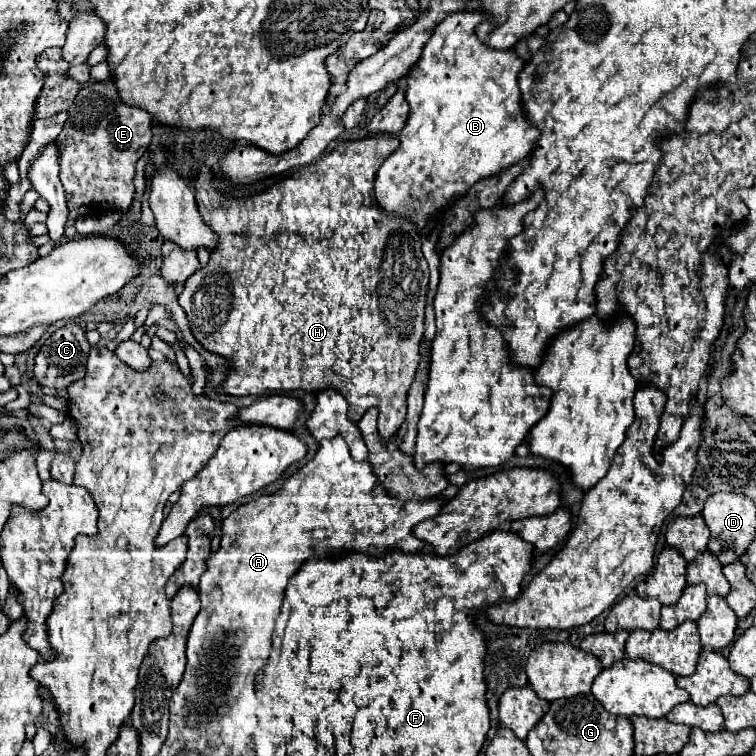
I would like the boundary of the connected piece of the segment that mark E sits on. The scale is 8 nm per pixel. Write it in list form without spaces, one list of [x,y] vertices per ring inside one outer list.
[[[111,78],[105,82],[91,82],[83,86],[75,96],[73,106],[69,108],[69,118],[57,142],[61,148],[59,176],[67,194],[69,218],[77,220],[83,216],[103,216],[107,212],[127,212],[135,194],[135,162],[143,156],[151,142],[151,114],[147,114],[147,110],[139,110],[137,106],[123,106],[115,94],[115,82],[111,82]]]

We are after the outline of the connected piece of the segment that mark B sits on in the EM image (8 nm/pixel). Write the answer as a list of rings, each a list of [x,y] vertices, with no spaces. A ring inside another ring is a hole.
[[[485,10],[451,12],[441,26],[435,28],[419,62],[407,74],[405,98],[411,106],[409,120],[399,134],[401,146],[385,158],[377,172],[375,196],[387,212],[409,216],[419,230],[423,230],[427,216],[435,214],[435,210],[443,210],[455,196],[465,194],[477,180],[523,160],[539,140],[539,128],[531,126],[523,114],[519,90],[519,70],[523,70],[527,60],[521,58],[515,48],[491,50],[479,42],[475,28],[489,18],[491,14]]]

